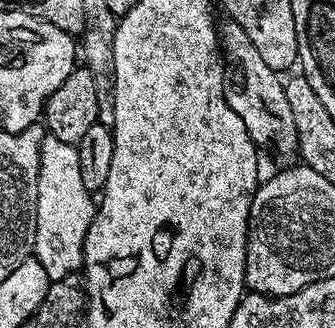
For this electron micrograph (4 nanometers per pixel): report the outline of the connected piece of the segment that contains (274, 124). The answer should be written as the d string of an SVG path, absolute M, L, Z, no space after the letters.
M227 18L226 23L219 22L218 42L225 62L242 70L242 76L238 84L231 86L226 93L226 100L232 109L244 121L244 129L252 137L254 146L259 149L269 149L271 152L282 155L294 155L298 150L298 138L296 137L296 121L292 121L292 109L288 106L286 96L286 84L279 72L264 65L264 57L252 45L248 33L236 25L236 21Z

